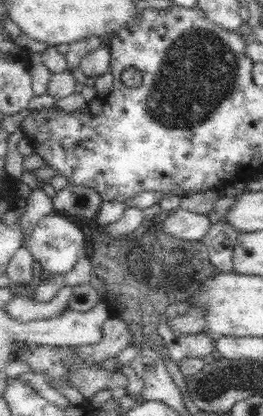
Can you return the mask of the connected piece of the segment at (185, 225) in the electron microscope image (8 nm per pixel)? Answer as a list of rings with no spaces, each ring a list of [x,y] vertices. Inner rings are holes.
[[[177,209],[163,221],[163,230],[178,239],[204,243],[212,223],[206,213],[192,213],[186,209]]]

